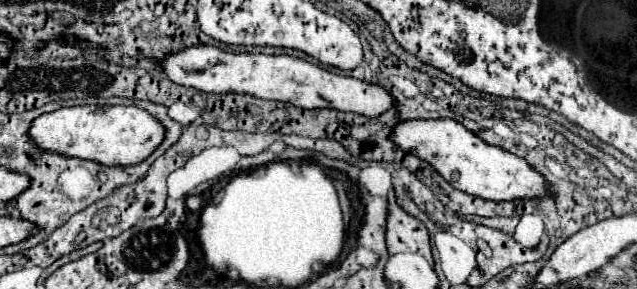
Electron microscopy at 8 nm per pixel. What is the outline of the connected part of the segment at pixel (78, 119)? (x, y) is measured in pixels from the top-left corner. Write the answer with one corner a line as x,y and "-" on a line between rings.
83,105
39,115
33,121
29,135
41,145
41,149
67,157
91,159
101,165
137,165
161,145
165,139
165,127
149,111
135,105

